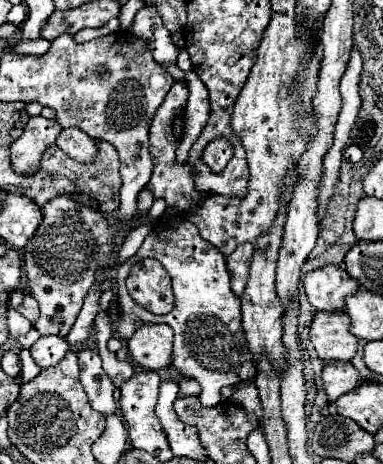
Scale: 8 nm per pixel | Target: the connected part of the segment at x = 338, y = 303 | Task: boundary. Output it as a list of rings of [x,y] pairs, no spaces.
[[[325,266],[313,272],[307,272],[303,278],[307,298],[315,310],[323,312],[343,312],[345,298],[359,292],[355,278],[347,274],[345,268]]]

